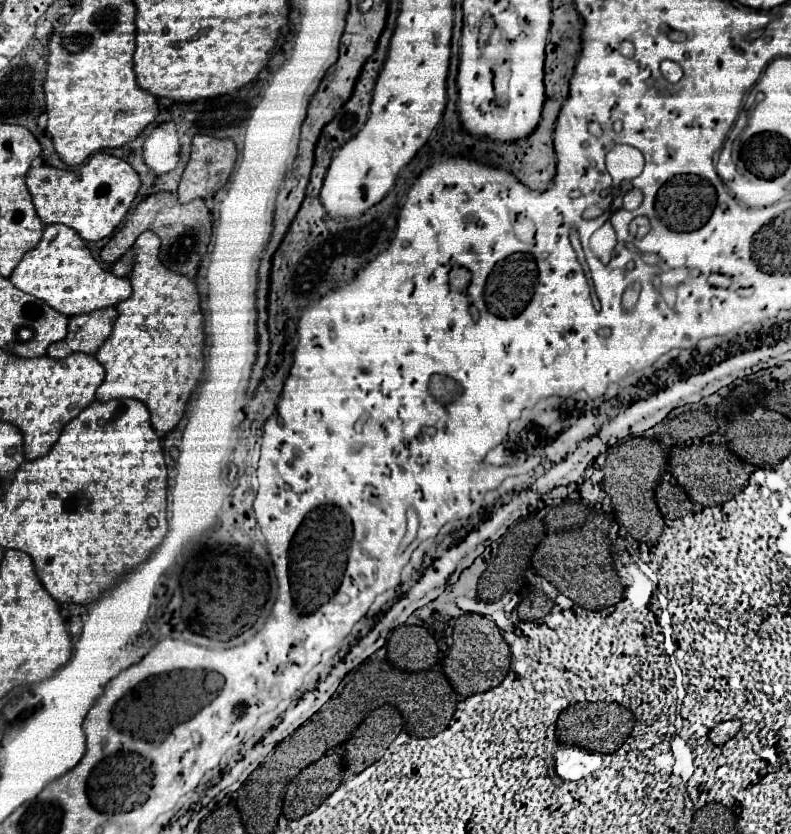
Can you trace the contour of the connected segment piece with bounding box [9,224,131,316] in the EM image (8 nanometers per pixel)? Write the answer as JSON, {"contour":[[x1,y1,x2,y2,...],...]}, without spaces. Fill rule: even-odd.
{"contour":[[59,224,45,226,43,236,35,248,23,254,21,262,15,266,11,278,15,288,47,302,53,310,75,316,89,314,99,308,117,306,131,296,131,284,127,278,117,278,109,270,103,270,91,256,85,242,75,234,75,230]]}

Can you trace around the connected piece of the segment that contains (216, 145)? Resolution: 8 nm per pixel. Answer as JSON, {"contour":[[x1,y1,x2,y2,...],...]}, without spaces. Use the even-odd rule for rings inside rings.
{"contour":[[195,136,193,144,191,144,191,158,187,162,187,168,181,176,179,188,177,188,177,198,181,204,187,204,195,198,209,198,213,196,219,188,223,188,229,180,231,168,235,164,237,158,237,150,233,140,219,140,219,138,211,138,211,136]]}

